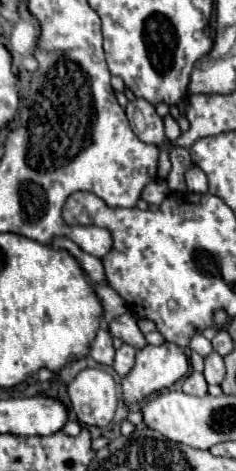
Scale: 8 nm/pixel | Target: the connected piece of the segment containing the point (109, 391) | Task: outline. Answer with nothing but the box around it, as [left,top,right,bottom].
[69,369,117,427]

